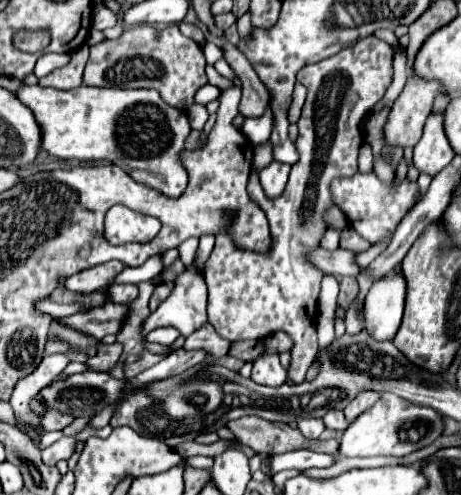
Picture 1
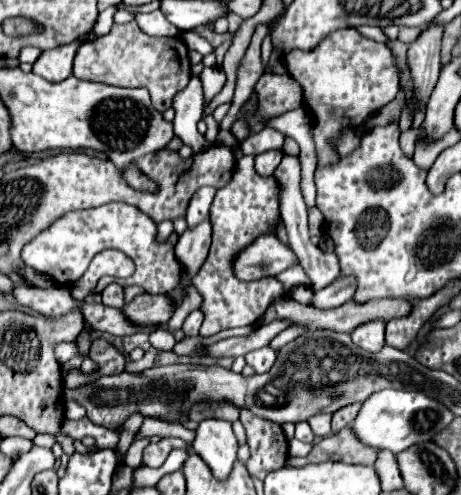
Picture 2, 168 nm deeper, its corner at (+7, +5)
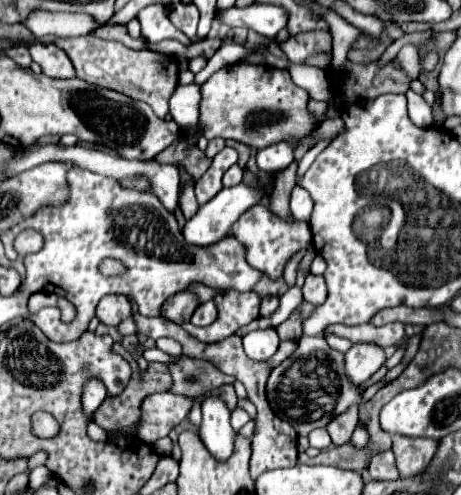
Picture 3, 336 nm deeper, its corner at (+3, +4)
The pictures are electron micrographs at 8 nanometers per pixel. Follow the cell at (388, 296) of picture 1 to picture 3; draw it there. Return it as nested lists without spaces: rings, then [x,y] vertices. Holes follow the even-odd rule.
[[[354,343],[346,353],[346,373],[354,383],[370,379],[386,363],[386,353],[380,345]]]

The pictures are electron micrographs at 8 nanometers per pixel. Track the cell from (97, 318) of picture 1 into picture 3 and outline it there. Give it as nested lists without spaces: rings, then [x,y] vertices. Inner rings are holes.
[[[184,291],[184,293],[176,293],[176,297],[168,297],[168,301],[164,301],[164,309],[160,309],[160,315],[164,319],[170,319],[178,325],[188,323],[194,309],[198,307],[198,301],[192,293]]]

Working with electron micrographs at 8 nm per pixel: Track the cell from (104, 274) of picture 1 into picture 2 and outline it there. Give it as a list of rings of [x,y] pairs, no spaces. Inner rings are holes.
[[[104,250],[94,256],[94,260],[90,262],[90,268],[84,272],[80,282],[76,282],[70,288],[70,294],[76,300],[84,300],[84,298],[88,298],[88,292],[96,286],[96,282],[102,276],[126,278],[132,272],[134,272],[134,268],[132,268],[132,260],[128,256],[124,256],[122,252],[116,252],[116,250]]]

